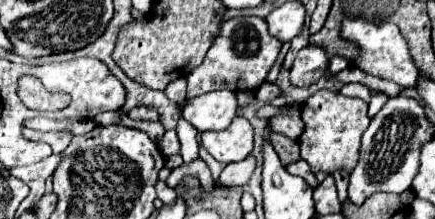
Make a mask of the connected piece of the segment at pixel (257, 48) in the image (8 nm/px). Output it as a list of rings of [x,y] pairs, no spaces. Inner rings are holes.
[[[251,16],[251,18],[225,20],[221,24],[221,34],[215,36],[213,46],[209,48],[203,64],[197,66],[195,70],[191,70],[191,74],[186,76],[186,103],[191,98],[205,94],[209,90],[223,90],[223,88],[229,88],[233,92],[257,90],[261,84],[267,82],[269,70],[277,62],[279,48],[281,48],[281,42],[267,32],[267,22],[263,18]],[[241,30],[243,30],[243,36],[237,38]]]

